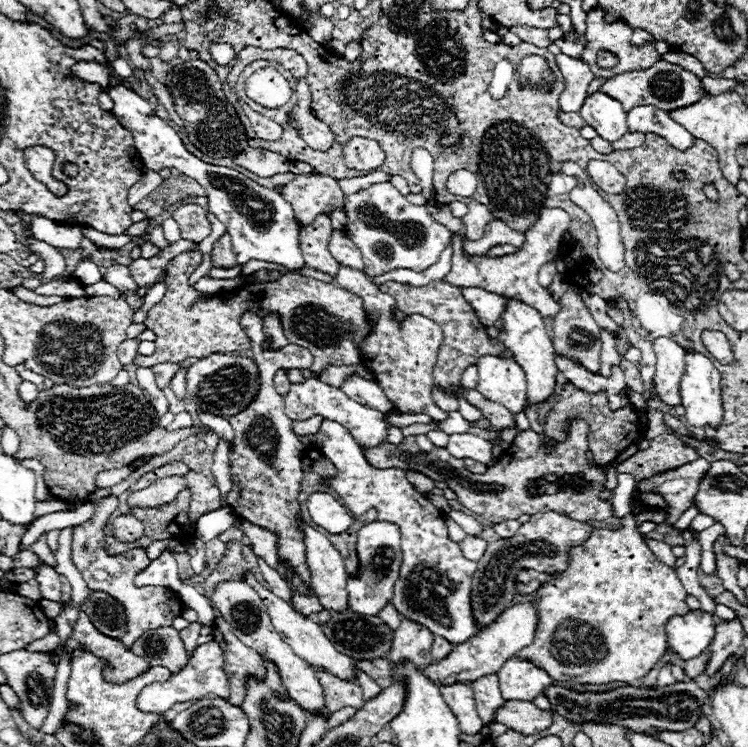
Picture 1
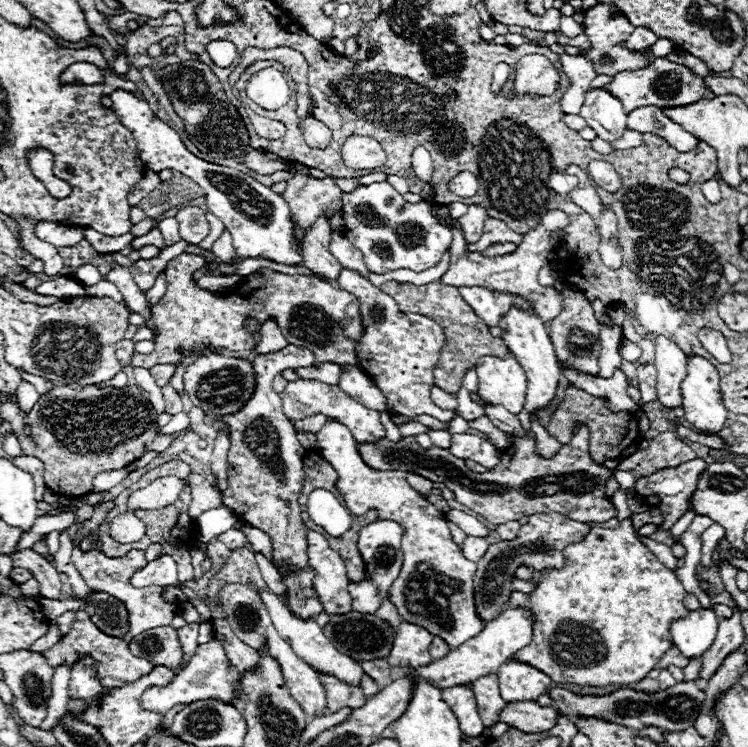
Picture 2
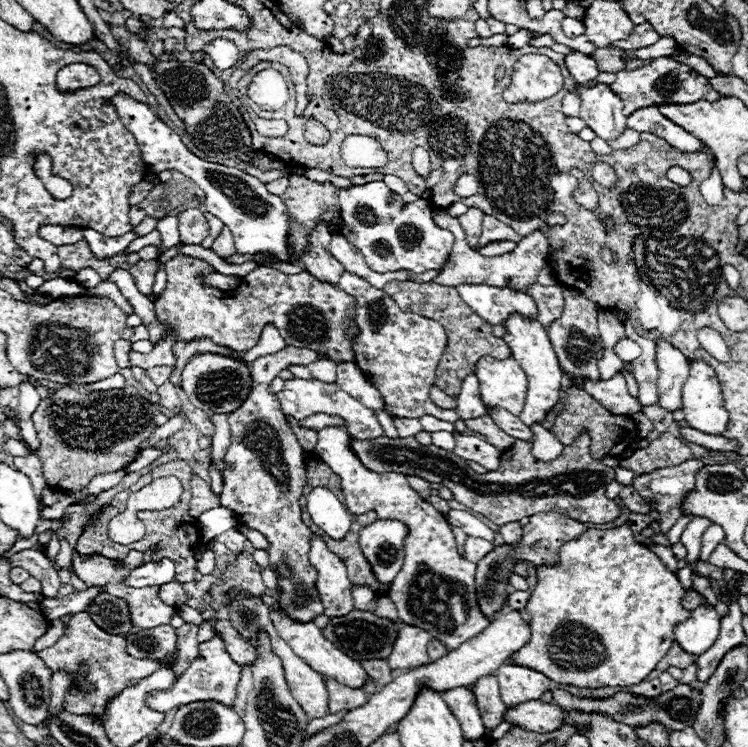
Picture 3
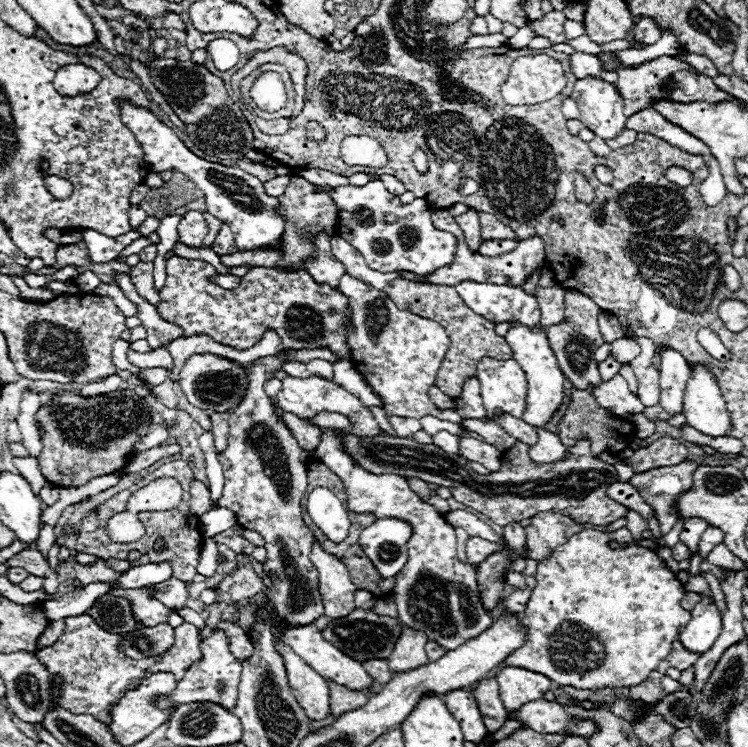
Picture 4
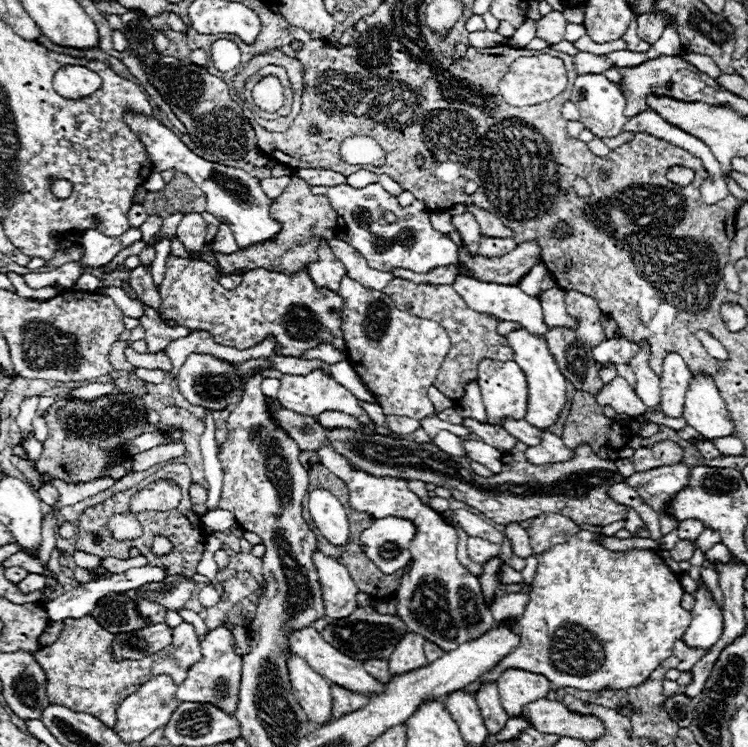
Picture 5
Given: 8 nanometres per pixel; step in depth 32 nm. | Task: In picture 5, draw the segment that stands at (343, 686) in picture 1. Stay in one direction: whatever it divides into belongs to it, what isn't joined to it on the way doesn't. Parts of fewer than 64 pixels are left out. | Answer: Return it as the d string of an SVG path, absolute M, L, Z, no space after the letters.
M332 684L332 714L334 714L334 718L350 714L352 710L358 710L360 706L366 706L366 704L368 704L366 696Z

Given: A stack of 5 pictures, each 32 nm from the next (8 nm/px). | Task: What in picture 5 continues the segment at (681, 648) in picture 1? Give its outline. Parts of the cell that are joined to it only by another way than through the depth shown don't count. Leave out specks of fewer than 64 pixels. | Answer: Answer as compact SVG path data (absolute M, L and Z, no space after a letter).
M706 586L694 592L694 608L692 622L684 634L684 642L694 648L712 648L722 634L722 610L714 602L710 590Z

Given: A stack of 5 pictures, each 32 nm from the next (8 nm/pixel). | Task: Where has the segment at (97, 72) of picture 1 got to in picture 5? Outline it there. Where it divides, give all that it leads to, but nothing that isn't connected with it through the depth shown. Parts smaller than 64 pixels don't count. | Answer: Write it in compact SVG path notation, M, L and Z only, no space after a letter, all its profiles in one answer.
M63 66L53 79L53 87L62 98L84 98L102 86L96 72L84 66Z

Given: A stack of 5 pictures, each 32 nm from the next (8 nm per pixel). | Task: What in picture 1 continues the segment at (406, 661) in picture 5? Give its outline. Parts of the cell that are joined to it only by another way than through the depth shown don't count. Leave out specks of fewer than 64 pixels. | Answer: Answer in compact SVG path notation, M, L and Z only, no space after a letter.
M402 618L402 624L394 630L394 640L388 660L392 664L412 662L414 666L428 666L434 662L430 654L432 642L434 642L434 634L430 630Z

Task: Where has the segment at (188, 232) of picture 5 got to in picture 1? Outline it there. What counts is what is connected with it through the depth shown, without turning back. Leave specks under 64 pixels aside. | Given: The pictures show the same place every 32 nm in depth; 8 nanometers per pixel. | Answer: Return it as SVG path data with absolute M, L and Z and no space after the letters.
M184 204L174 212L174 220L180 224L180 236L190 242L202 242L210 234L210 222L206 210L198 204Z

